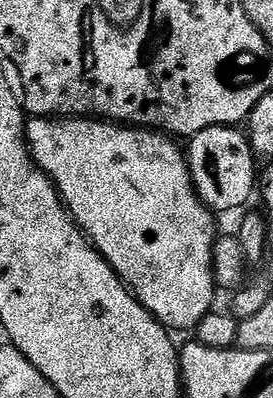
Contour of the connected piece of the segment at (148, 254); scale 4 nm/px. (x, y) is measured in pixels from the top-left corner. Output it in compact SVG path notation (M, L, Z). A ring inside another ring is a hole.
M31 118L26 121L25 135L27 146L31 149L31 159L42 172L48 176L59 196L63 200L67 213L73 217L76 226L87 235L95 251L99 252L113 266L113 270L122 278L131 292L154 314L156 320L168 330L187 328L194 330L205 318L207 312L212 311L217 293L215 275L213 274L213 250L217 239L215 220L212 209L200 200L195 193L195 184L191 181L191 167L187 165L184 149L178 148L176 141L170 135L160 134L154 130L144 130L134 126L120 126L114 122L104 122L98 118Z

